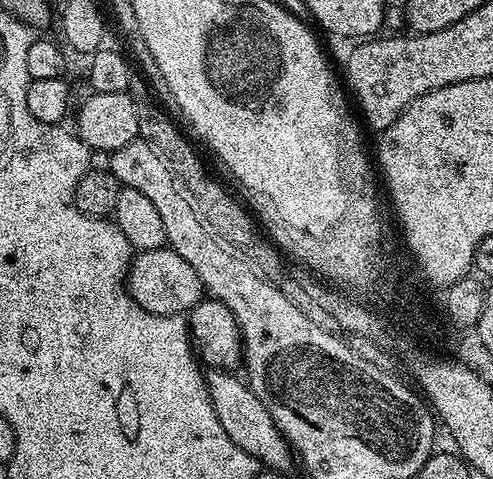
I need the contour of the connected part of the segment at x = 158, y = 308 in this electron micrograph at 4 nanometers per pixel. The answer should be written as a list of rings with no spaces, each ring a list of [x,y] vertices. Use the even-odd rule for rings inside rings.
[[[168,246],[137,252],[129,265],[127,287],[129,297],[139,302],[143,310],[164,316],[187,314],[206,295],[203,282],[199,282],[199,274],[195,274],[194,268]]]

